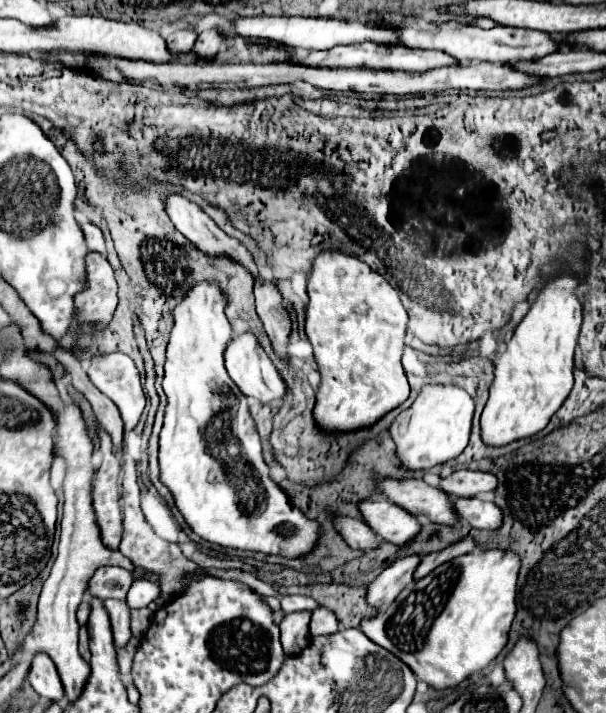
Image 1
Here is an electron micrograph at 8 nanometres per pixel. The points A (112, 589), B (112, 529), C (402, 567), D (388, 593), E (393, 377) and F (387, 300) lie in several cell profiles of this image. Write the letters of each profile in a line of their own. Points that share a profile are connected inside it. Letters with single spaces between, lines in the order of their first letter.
A
B
C D
E F

